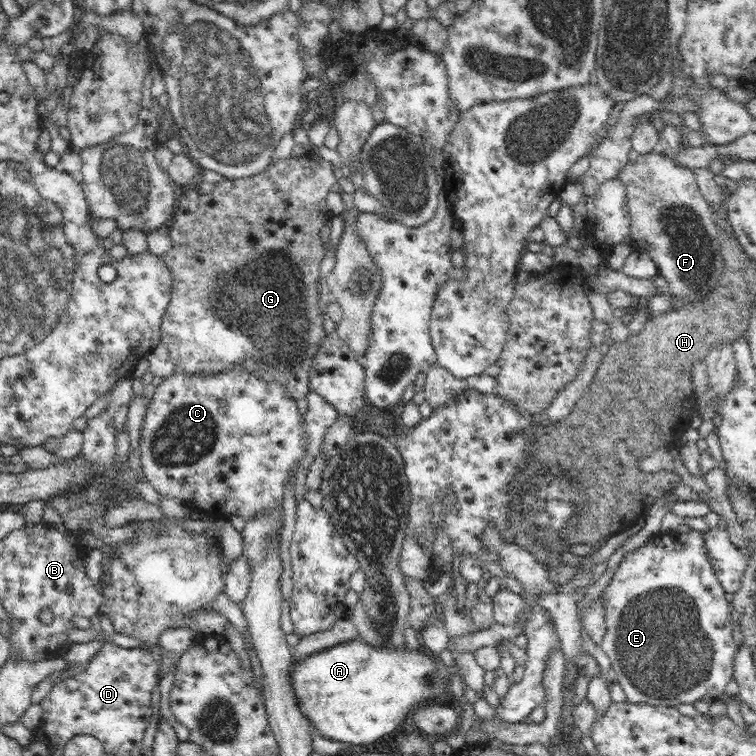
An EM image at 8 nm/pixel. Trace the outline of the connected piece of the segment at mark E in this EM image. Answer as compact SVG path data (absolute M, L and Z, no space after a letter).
M690 530L688 534L655 534L645 546L628 552L612 581L604 588L606 638L602 660L615 671L618 681L632 704L642 702L655 707L693 704L707 696L725 699L726 684L733 679L734 654L737 646L730 623L731 603L720 585L706 550L704 533Z

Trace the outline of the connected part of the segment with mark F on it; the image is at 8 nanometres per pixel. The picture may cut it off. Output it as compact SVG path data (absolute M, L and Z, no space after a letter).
M655 149L639 156L633 163L626 164L618 177L626 187L632 245L646 252L658 266L657 274L668 282L665 293L671 298L684 298L685 304L700 302L700 299L712 294L718 288L724 270L724 259L717 237L718 229L713 221L714 210L700 192L694 170L674 163L673 159L661 149Z

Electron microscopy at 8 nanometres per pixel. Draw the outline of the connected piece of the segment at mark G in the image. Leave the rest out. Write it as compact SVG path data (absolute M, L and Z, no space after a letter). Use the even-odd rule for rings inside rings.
M308 151L300 157L290 156L287 160L270 165L267 170L258 175L240 177L236 180L223 177L216 183L214 192L210 194L202 194L196 187L190 187L185 190L183 196L179 196L174 216L168 224L171 247L161 255L172 273L172 296L170 296L168 309L162 316L161 342L169 350L170 358L175 363L176 374L209 376L228 372L234 366L242 364L244 370L256 378L261 378L268 383L277 382L283 386L286 394L294 400L307 396L310 391L310 366L318 356L318 346L322 344L322 336L326 336L322 326L322 304L318 304L320 263L325 256L324 242L320 239L320 228L332 216L326 203L326 196L331 194L330 188L337 183L334 167L330 160L324 160L318 154ZM242 314L246 314L246 320L244 320L246 326L242 326L242 320L240 320Z

